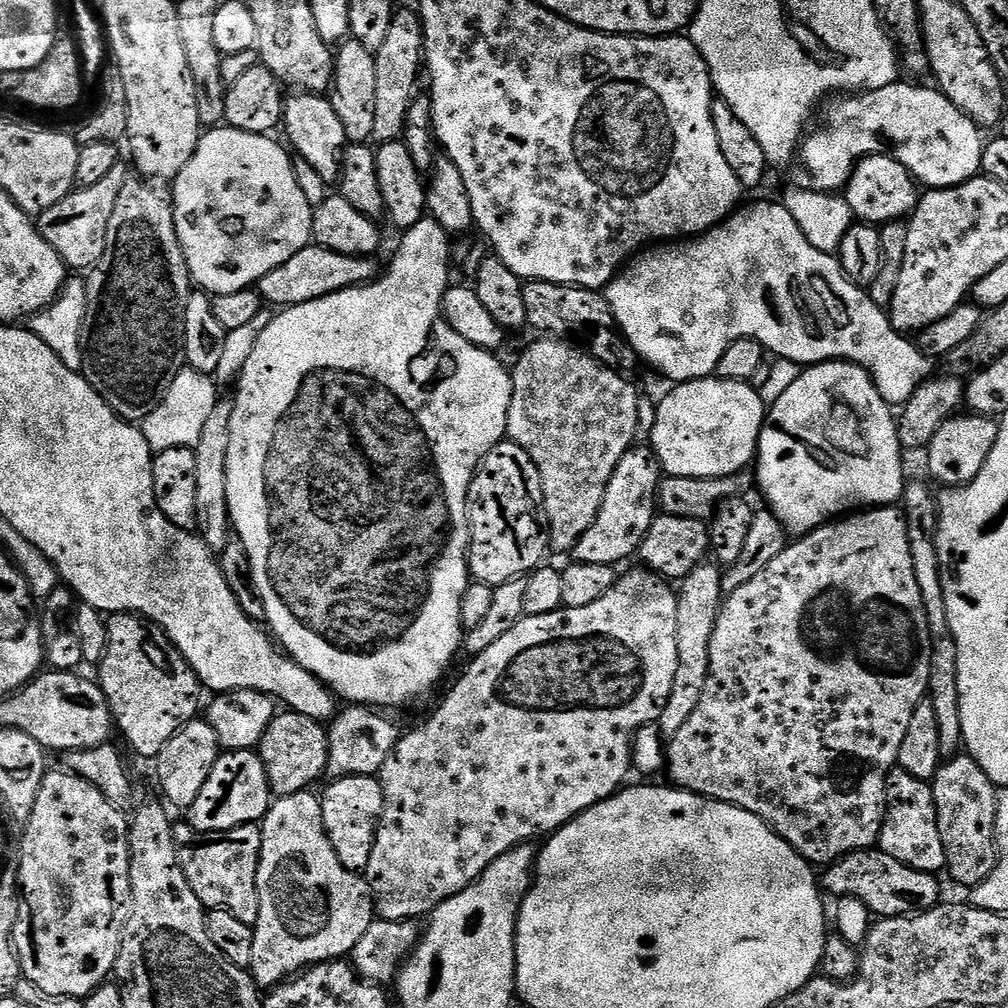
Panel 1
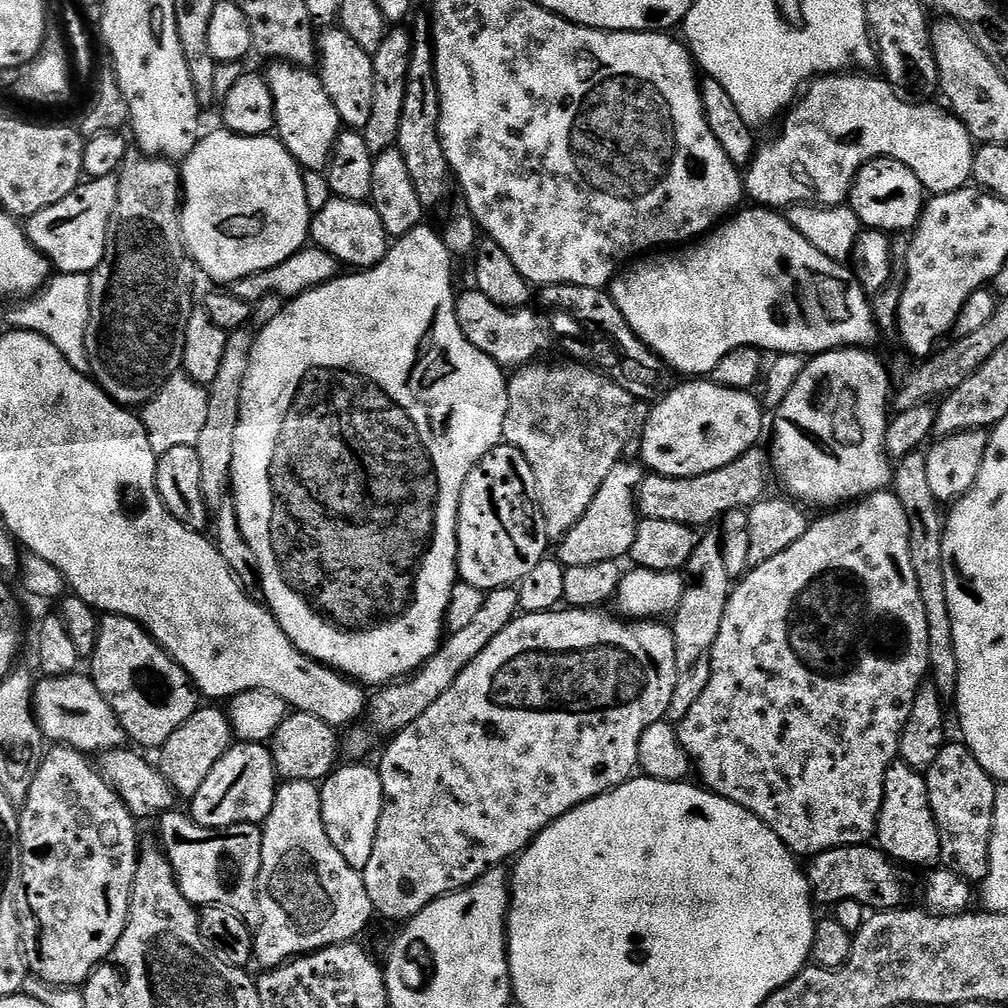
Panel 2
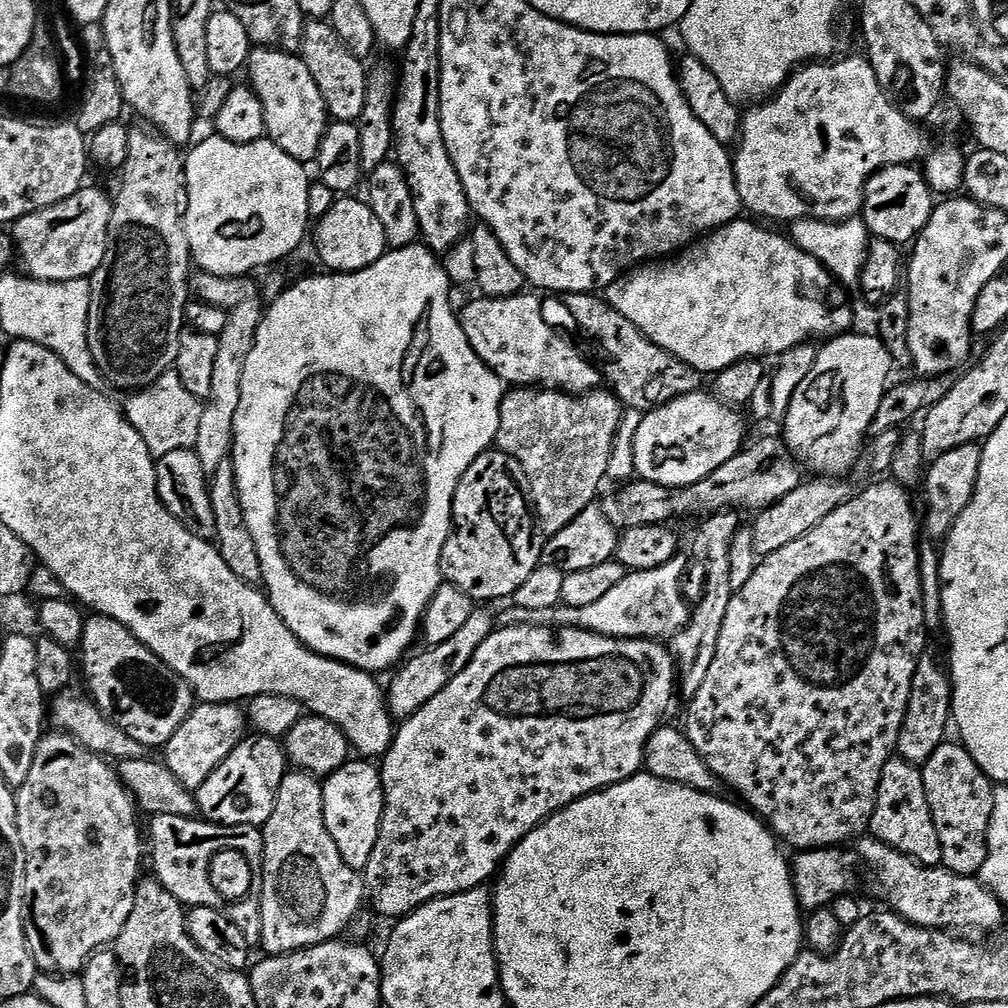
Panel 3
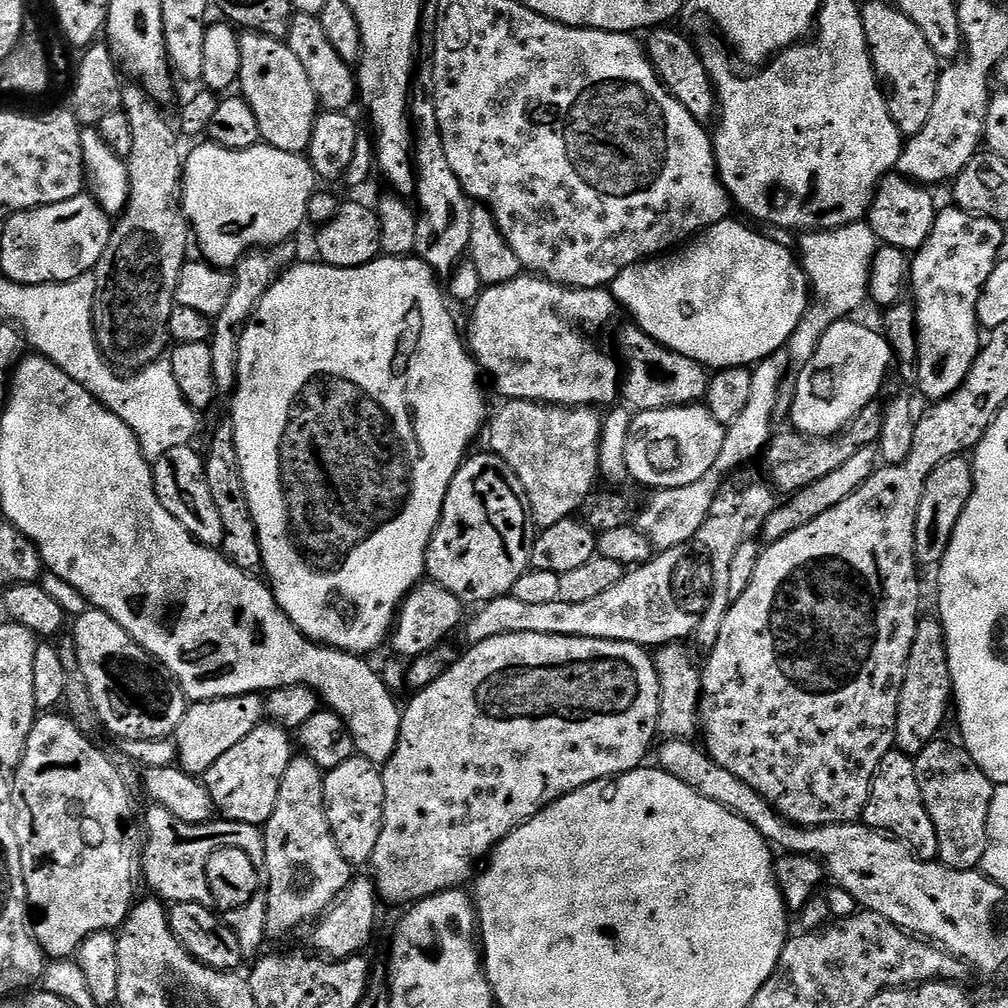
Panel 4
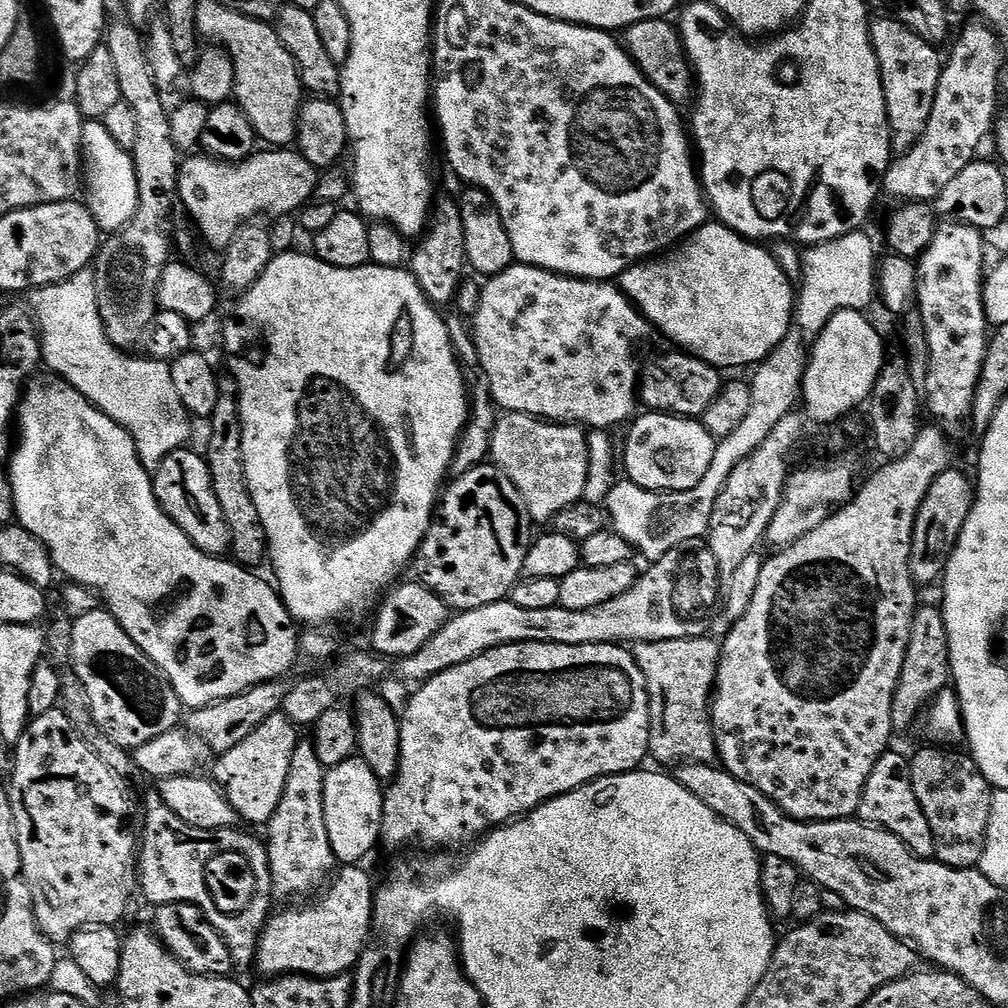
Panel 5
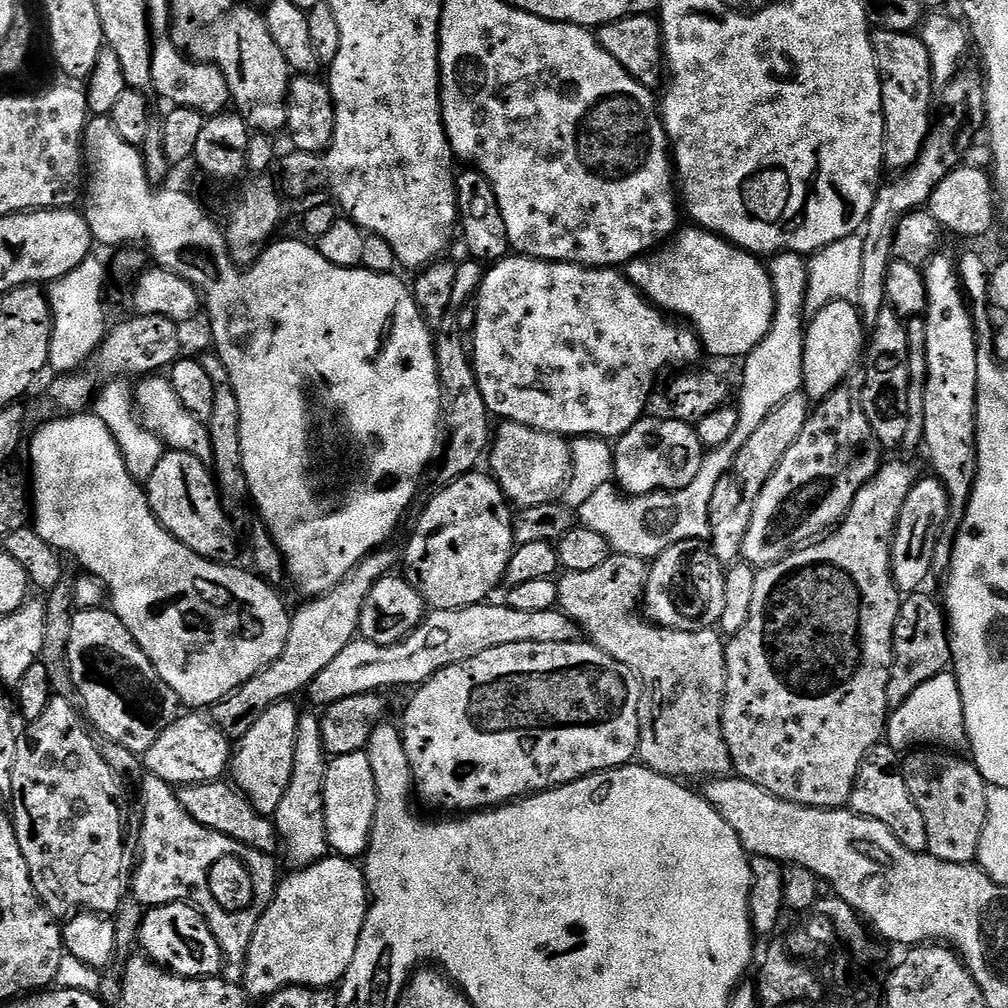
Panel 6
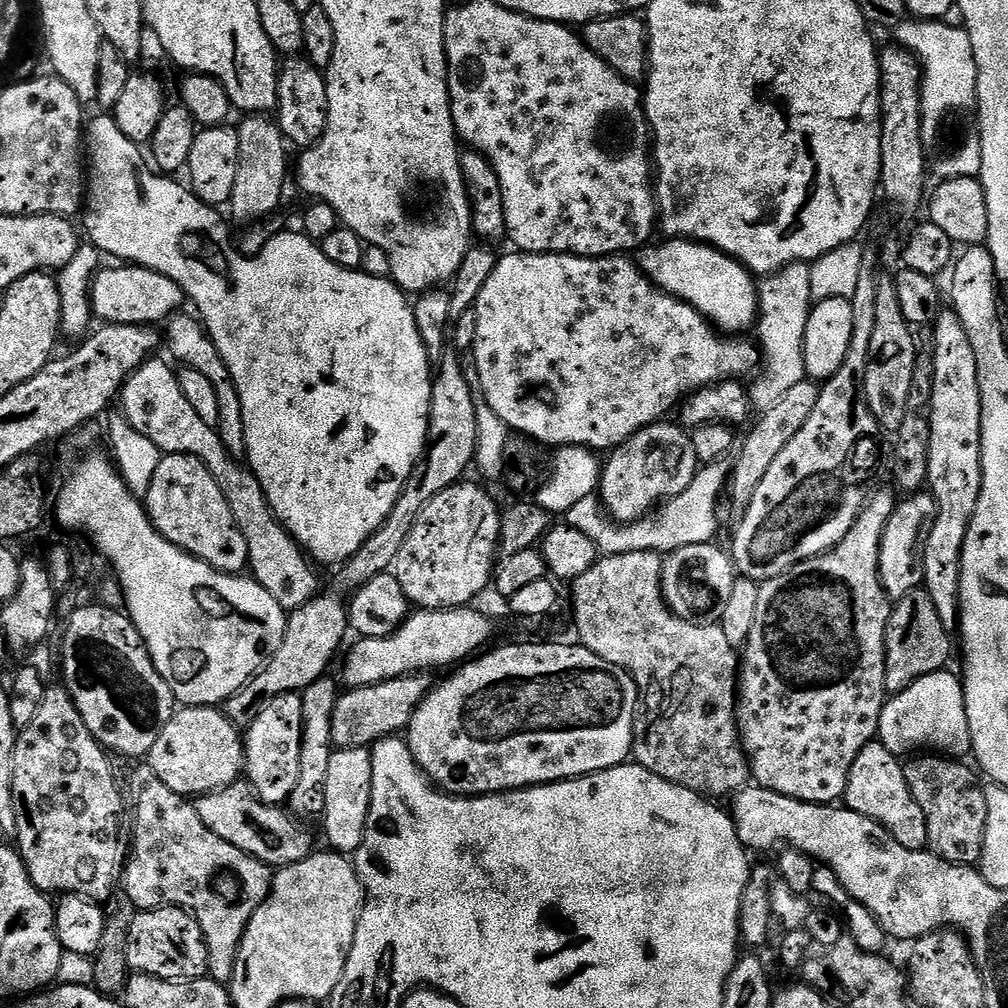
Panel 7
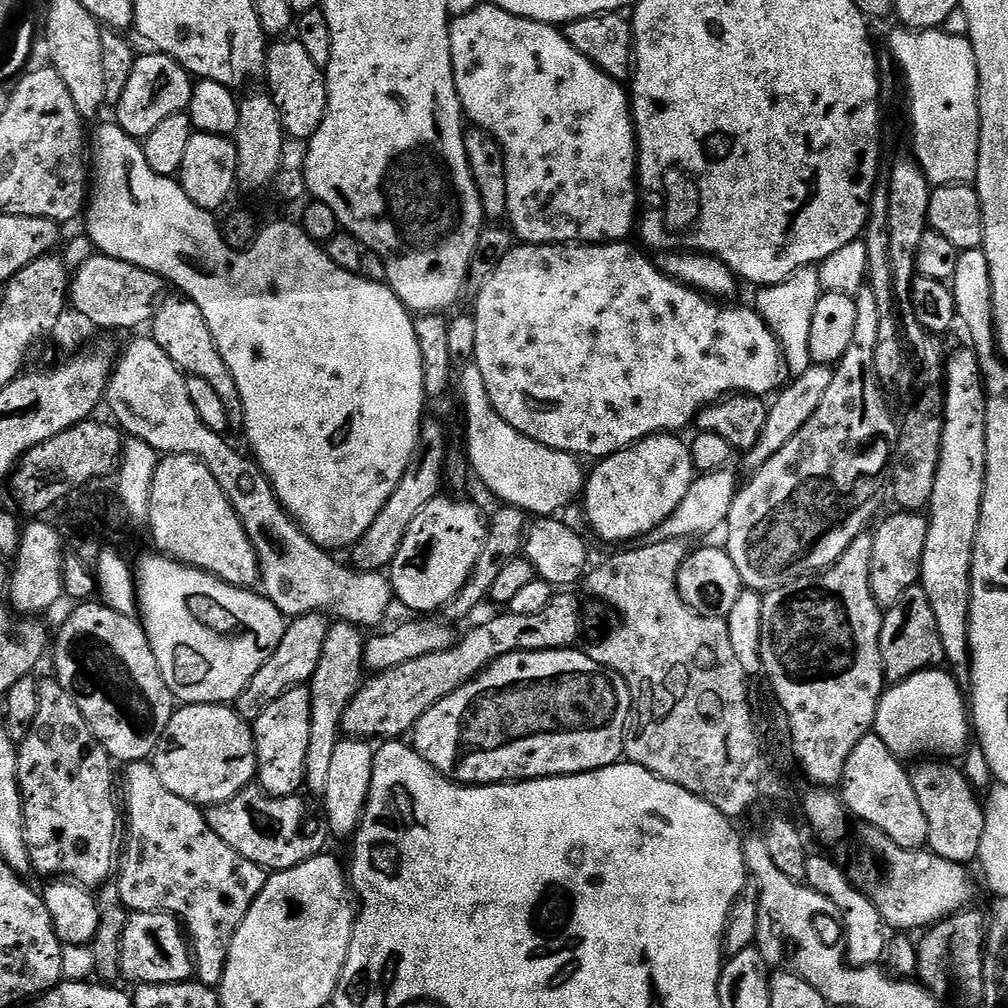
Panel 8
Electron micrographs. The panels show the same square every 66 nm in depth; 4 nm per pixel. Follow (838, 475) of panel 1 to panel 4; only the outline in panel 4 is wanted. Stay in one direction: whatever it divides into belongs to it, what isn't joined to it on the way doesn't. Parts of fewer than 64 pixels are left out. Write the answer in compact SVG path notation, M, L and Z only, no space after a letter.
M845 318L834 322L826 334L822 334L822 342L818 342L818 350L814 350L814 358L808 365L799 369L795 377L796 397L792 400L790 424L795 431L809 438L834 436L844 431L856 415L867 404L873 403L888 376L888 367L893 367L894 357L883 331L867 328L864 324L855 324L855 319Z

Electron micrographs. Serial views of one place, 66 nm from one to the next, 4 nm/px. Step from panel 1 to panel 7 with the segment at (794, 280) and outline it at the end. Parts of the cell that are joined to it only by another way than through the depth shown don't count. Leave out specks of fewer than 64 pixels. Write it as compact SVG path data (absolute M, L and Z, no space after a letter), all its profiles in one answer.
M668 238L663 242L665 244L657 248L645 246L634 256L652 284L694 306L721 333L744 334L751 324L753 327L757 323L760 311L760 299L756 293L758 284L744 265L711 244L697 244L687 238Z

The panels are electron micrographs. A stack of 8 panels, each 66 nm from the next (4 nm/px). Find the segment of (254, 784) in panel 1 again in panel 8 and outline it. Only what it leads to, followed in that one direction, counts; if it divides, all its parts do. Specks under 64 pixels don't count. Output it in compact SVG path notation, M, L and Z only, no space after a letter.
M307 687L281 694L252 724L256 739L256 780L272 796L294 796L305 787L306 750L310 748L310 696Z

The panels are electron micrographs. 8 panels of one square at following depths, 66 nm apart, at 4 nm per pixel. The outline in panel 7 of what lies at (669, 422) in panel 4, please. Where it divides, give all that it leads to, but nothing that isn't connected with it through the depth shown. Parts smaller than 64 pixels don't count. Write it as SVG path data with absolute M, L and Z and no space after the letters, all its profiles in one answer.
M668 423L652 424L634 434L603 465L598 495L613 520L627 522L647 516L669 496L682 494L696 477L698 461L691 435L683 427Z

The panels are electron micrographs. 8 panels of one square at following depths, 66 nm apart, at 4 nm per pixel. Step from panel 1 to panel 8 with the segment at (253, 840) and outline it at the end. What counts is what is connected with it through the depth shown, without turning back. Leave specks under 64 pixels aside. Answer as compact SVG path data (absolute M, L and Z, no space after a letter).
M137 762L123 770L122 800L128 803L128 812L126 808L126 843L118 860L118 883L124 907L132 912L168 912L181 921L194 957L195 979L202 984L218 986L226 970L230 942L242 918L246 918L246 910L250 910L254 898L262 894L269 873L250 862L250 858L242 858L234 846L226 846L226 842L214 834L207 815L197 805L186 802L186 798L178 798L178 794L162 786L151 763Z

